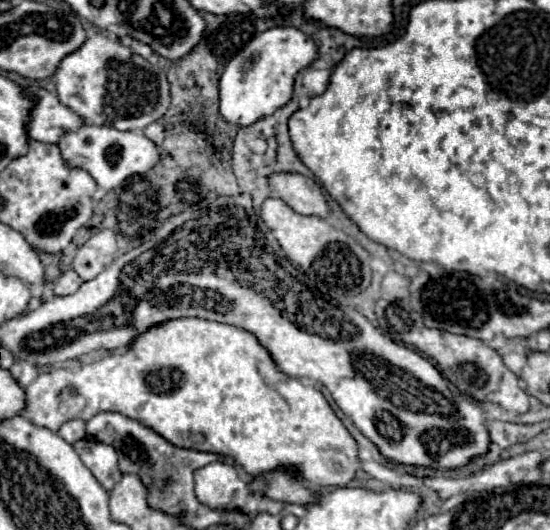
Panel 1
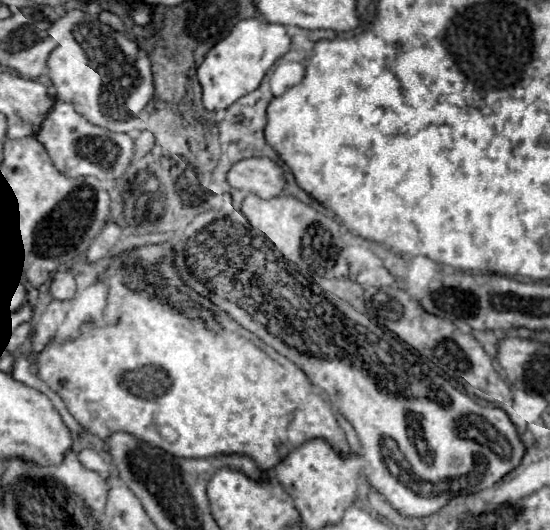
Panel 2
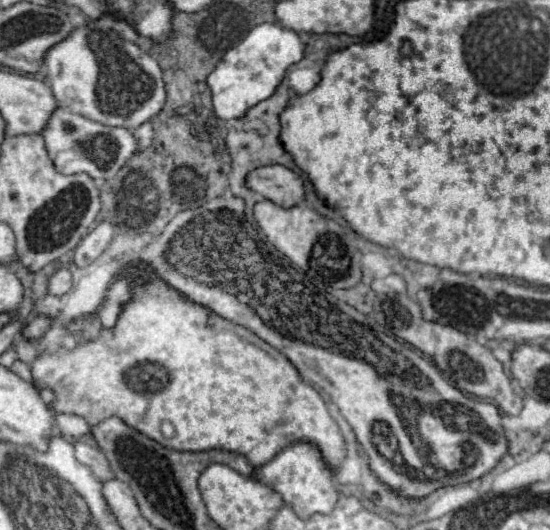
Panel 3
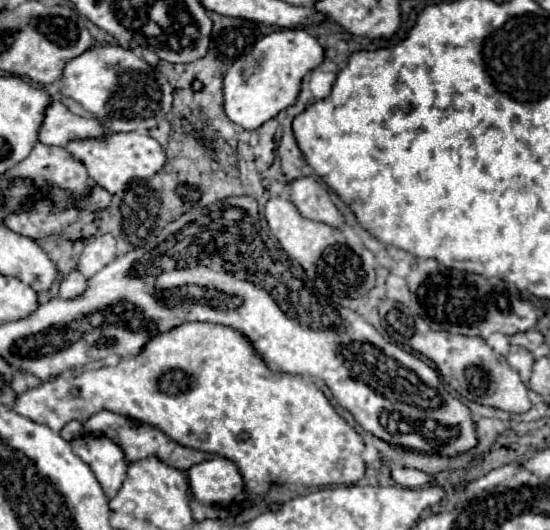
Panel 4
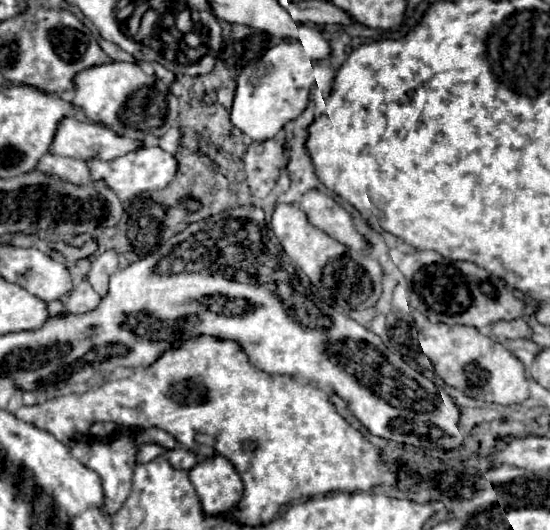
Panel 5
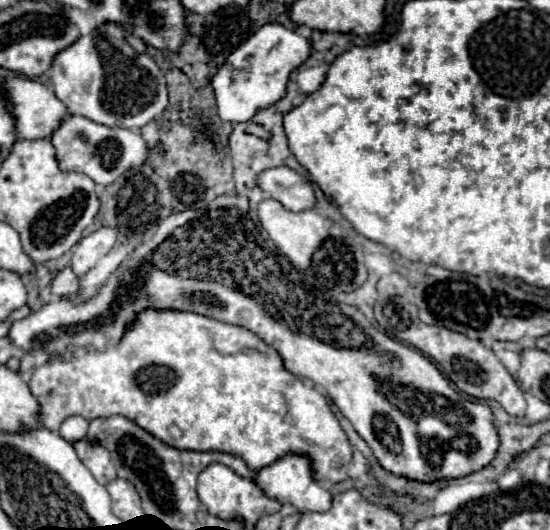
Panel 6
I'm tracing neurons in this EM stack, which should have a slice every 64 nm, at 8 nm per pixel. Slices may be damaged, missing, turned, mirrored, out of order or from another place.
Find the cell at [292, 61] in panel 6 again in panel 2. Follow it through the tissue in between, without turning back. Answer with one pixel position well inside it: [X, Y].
[236, 66]

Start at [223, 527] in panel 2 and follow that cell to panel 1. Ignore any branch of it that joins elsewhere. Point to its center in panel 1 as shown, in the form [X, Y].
[218, 486]

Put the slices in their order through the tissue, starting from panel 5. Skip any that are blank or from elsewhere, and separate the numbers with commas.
5, 4, 1, 6, 3, 2

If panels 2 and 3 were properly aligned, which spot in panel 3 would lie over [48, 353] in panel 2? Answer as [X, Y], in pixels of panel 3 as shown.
[40, 347]

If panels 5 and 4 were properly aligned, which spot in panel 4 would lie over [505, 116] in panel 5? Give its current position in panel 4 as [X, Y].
[509, 124]

